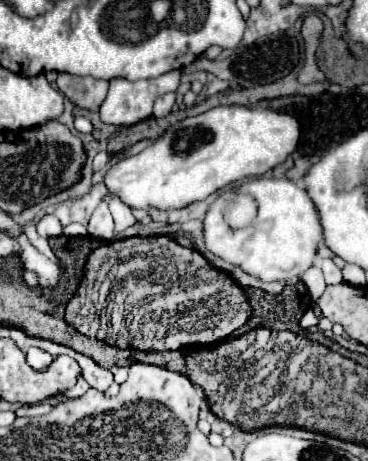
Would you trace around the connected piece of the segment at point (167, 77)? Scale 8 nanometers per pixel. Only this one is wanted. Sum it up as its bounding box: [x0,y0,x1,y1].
[99,71,181,127]

